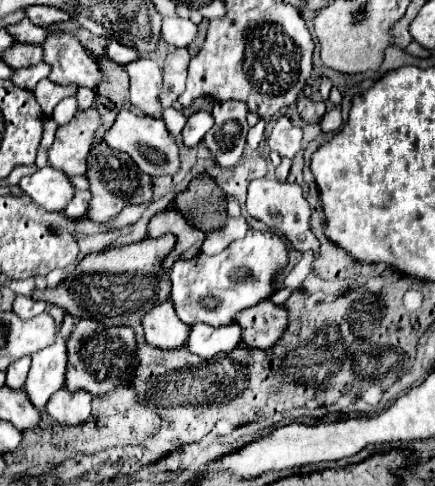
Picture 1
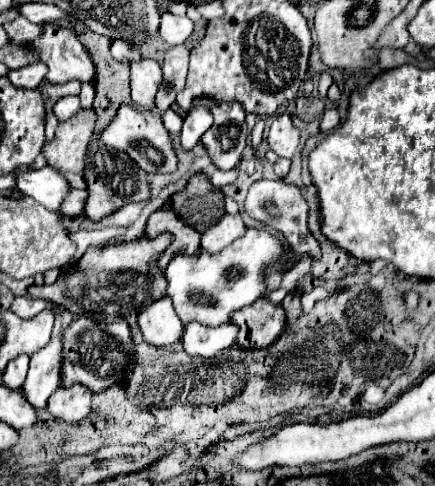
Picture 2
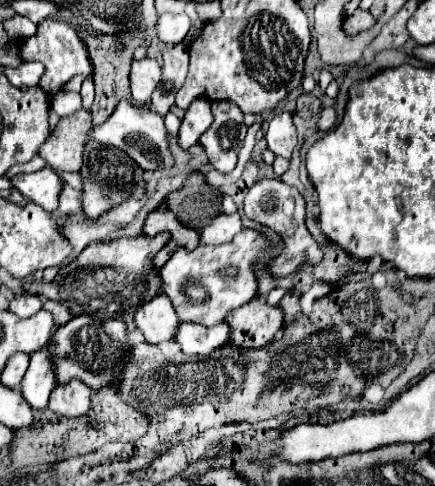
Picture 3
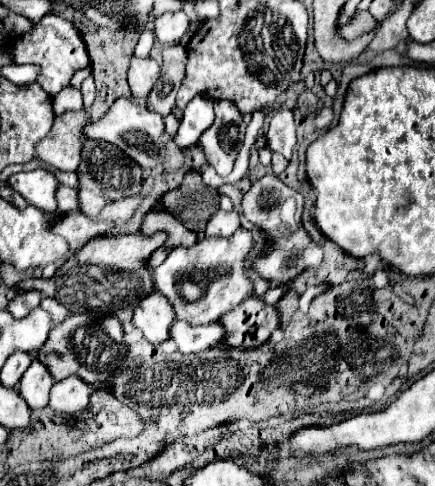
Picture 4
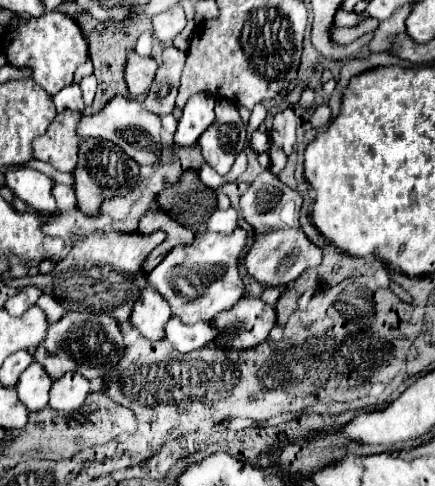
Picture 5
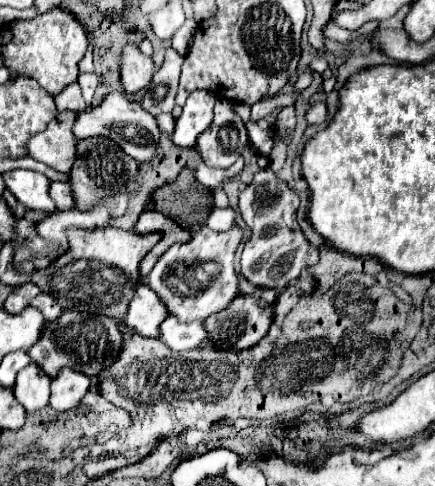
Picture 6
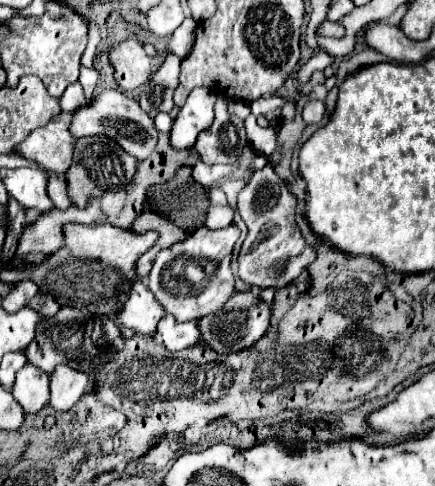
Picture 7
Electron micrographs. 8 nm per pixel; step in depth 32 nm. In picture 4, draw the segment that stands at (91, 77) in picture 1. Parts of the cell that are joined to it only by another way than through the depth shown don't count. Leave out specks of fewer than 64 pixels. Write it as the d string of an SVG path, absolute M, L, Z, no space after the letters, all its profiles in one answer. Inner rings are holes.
M46 14L40 22L32 26L30 32L12 38L12 58L14 64L36 64L38 76L36 82L50 94L58 94L62 88L66 88L72 80L72 74L84 66L90 64L86 44L80 36L80 32L74 28L74 24L62 16Z

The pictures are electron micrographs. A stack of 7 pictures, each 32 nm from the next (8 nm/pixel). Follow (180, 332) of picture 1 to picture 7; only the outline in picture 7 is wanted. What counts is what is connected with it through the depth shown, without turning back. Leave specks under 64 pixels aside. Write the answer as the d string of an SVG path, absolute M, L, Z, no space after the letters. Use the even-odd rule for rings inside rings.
M136 280L132 284L128 300L116 312L116 322L124 328L152 336L156 332L160 316L164 316L164 310L160 308L160 304L156 304L156 298L148 292L146 284Z

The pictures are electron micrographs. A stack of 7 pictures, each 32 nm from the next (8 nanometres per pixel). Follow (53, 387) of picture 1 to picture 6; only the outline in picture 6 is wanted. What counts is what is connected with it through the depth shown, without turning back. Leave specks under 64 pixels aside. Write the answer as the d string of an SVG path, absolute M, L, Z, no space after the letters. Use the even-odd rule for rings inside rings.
M28 364L18 372L12 390L26 412L36 412L48 404L50 376L46 372L40 372L36 364Z

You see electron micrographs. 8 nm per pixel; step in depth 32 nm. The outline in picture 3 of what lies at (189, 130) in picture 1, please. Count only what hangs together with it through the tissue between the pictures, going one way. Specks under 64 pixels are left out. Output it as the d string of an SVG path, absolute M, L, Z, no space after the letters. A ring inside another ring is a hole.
M204 96L196 98L184 118L182 118L182 126L178 132L178 144L188 150L190 146L198 144L200 136L212 126L212 108L210 108L210 100L206 100Z

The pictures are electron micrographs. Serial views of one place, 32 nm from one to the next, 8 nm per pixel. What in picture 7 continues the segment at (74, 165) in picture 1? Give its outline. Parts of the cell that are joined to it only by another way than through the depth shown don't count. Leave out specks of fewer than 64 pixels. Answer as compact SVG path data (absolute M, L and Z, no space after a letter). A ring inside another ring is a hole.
M62 112L46 126L36 128L26 138L26 142L14 148L16 154L40 164L46 172L64 174L68 170L68 164L72 162L72 146L76 142L74 136L68 132L70 118L72 114Z

